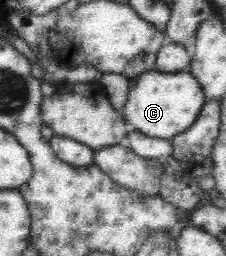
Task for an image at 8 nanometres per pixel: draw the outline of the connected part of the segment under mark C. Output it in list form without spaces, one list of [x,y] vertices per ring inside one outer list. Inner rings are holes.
[[[154,68],[129,78],[129,89],[120,113],[128,131],[170,140],[195,121],[206,102],[197,80],[188,72],[161,72]]]

